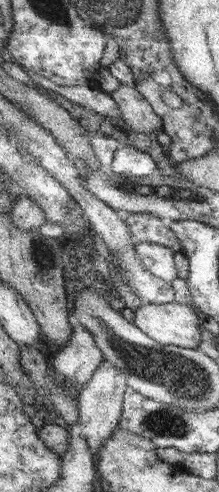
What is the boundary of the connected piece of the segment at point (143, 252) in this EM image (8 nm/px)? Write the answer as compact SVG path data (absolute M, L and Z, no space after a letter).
M137 242L135 251L144 268L154 276L172 282L178 278L172 247L160 243Z

